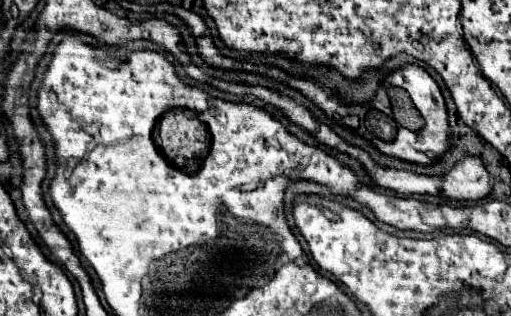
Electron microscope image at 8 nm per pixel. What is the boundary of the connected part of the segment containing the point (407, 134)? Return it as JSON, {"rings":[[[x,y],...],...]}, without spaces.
{"rings":[[[406,63],[400,69],[388,74],[387,77],[385,78],[385,85],[398,86],[409,93],[411,101],[415,103],[421,117],[425,119],[425,127],[421,131],[417,131],[417,133],[399,127],[397,139],[393,143],[381,143],[381,139],[377,139],[377,137],[369,137],[369,141],[373,143],[373,147],[377,147],[387,157],[403,159],[407,163],[415,163],[415,165],[423,165],[423,167],[435,165],[435,161],[441,159],[451,147],[449,145],[451,127],[449,127],[449,121],[447,121],[447,109],[445,109],[445,101],[443,101],[443,95],[439,91],[439,85],[433,81],[433,77],[425,69],[421,69],[416,64]]]}

